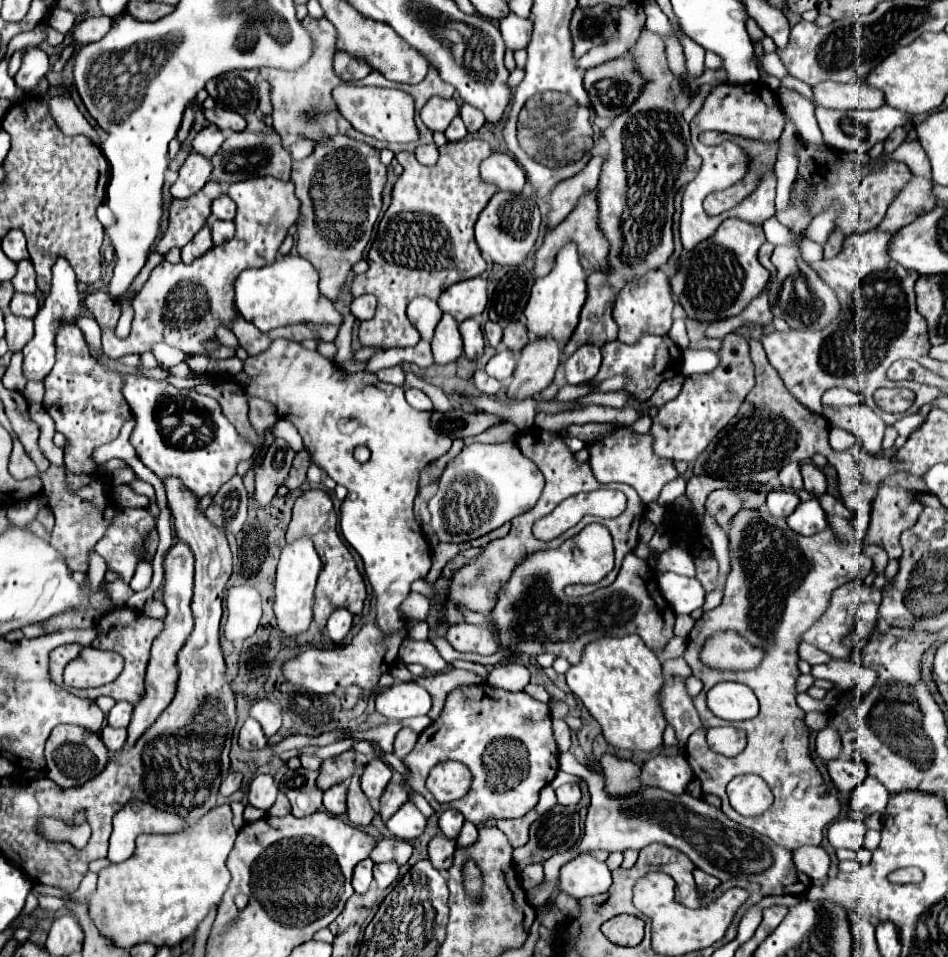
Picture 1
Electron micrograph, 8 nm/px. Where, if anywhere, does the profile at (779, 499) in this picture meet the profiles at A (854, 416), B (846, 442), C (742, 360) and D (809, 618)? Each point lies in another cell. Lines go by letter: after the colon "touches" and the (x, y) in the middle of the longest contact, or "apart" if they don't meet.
A: apart
B: apart
C: apart
D: touches (776, 515)

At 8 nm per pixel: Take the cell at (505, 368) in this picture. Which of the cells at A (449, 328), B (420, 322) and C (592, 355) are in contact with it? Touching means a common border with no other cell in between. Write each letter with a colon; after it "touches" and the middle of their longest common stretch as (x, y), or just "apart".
A: apart
B: apart
C: apart

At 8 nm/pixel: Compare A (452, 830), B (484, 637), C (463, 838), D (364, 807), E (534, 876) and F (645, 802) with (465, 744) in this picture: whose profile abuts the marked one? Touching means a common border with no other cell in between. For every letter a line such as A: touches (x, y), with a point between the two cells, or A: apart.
A: touches (456, 810)
B: apart
C: touches (472, 823)
D: apart
E: apart
F: touches (558, 760)

